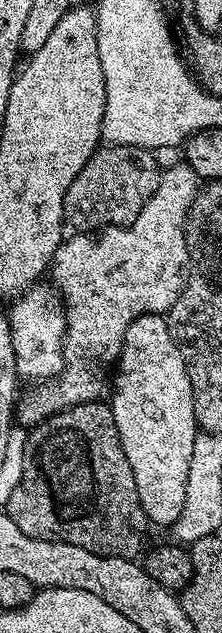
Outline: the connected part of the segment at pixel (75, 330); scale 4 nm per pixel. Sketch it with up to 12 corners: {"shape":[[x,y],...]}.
{"shape":[[162,170],[128,225],[68,236],[50,280],[67,335],[59,376],[20,426],[98,401],[129,323],[166,314],[187,275],[201,188]]}

